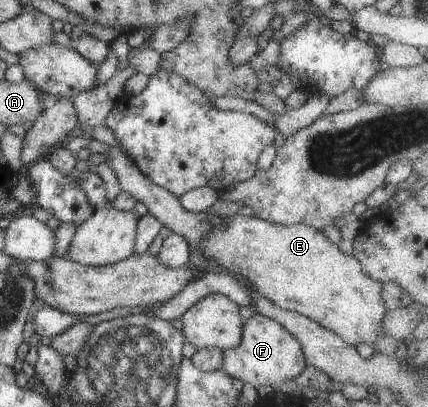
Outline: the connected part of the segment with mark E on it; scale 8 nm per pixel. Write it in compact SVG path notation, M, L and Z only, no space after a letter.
M236 213L227 219L226 227L212 229L204 237L204 241L200 241L198 249L202 249L204 255L216 261L222 269L246 277L252 287L262 297L268 297L274 305L316 321L320 327L339 334L350 346L366 343L374 348L376 343L387 335L382 327L384 317L388 313L382 299L383 284L364 273L356 257L352 253L343 252L339 244L331 242L322 230L304 224L285 226L264 221L256 216L246 217Z

